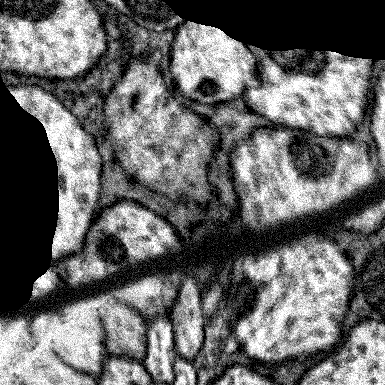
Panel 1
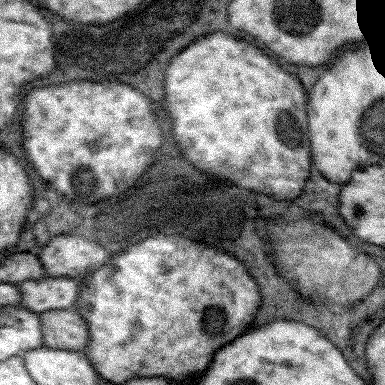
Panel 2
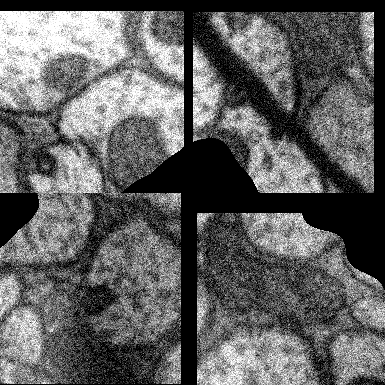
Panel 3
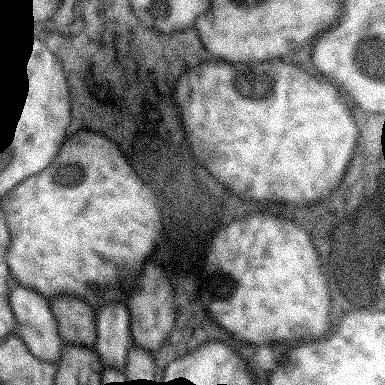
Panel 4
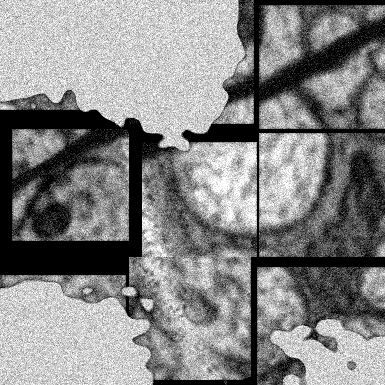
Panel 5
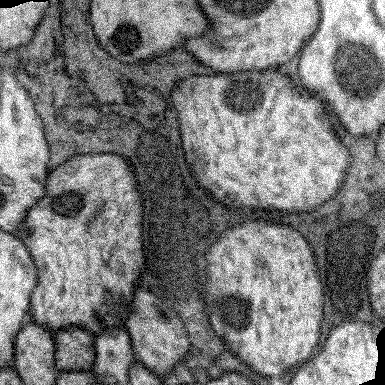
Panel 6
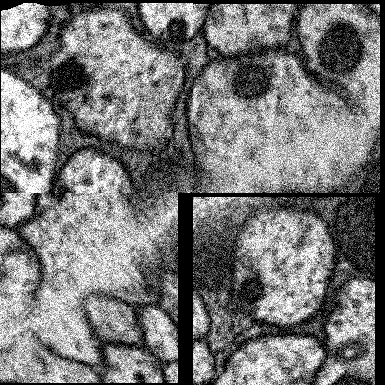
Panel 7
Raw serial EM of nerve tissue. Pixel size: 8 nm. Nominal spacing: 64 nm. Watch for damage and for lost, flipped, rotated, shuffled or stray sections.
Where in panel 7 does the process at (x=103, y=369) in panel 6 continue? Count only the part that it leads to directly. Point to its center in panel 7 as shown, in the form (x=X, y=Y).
(x=162, y=333)

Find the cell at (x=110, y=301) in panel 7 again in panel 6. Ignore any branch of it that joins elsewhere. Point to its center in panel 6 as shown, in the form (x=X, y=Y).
(x=74, y=349)

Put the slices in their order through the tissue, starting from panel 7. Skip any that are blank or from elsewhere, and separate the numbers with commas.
7, 3, 1, 2, 5, 4, 6

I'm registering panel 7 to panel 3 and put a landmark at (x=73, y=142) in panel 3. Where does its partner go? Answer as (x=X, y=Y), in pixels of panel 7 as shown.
(x=207, y=22)

